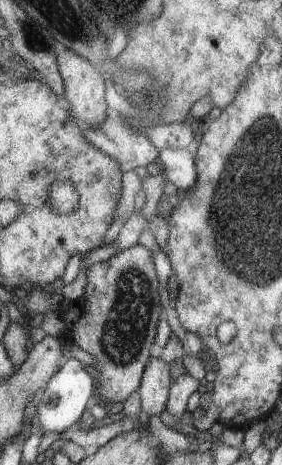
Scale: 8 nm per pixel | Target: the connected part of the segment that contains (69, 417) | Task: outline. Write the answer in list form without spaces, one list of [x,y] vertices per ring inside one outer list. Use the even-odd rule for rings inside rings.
[[[68,356],[61,363],[52,379],[39,392],[35,399],[38,425],[41,433],[53,431],[60,433],[79,420],[83,410],[89,405],[88,399],[95,392],[95,380],[85,370],[85,366],[75,358]]]

